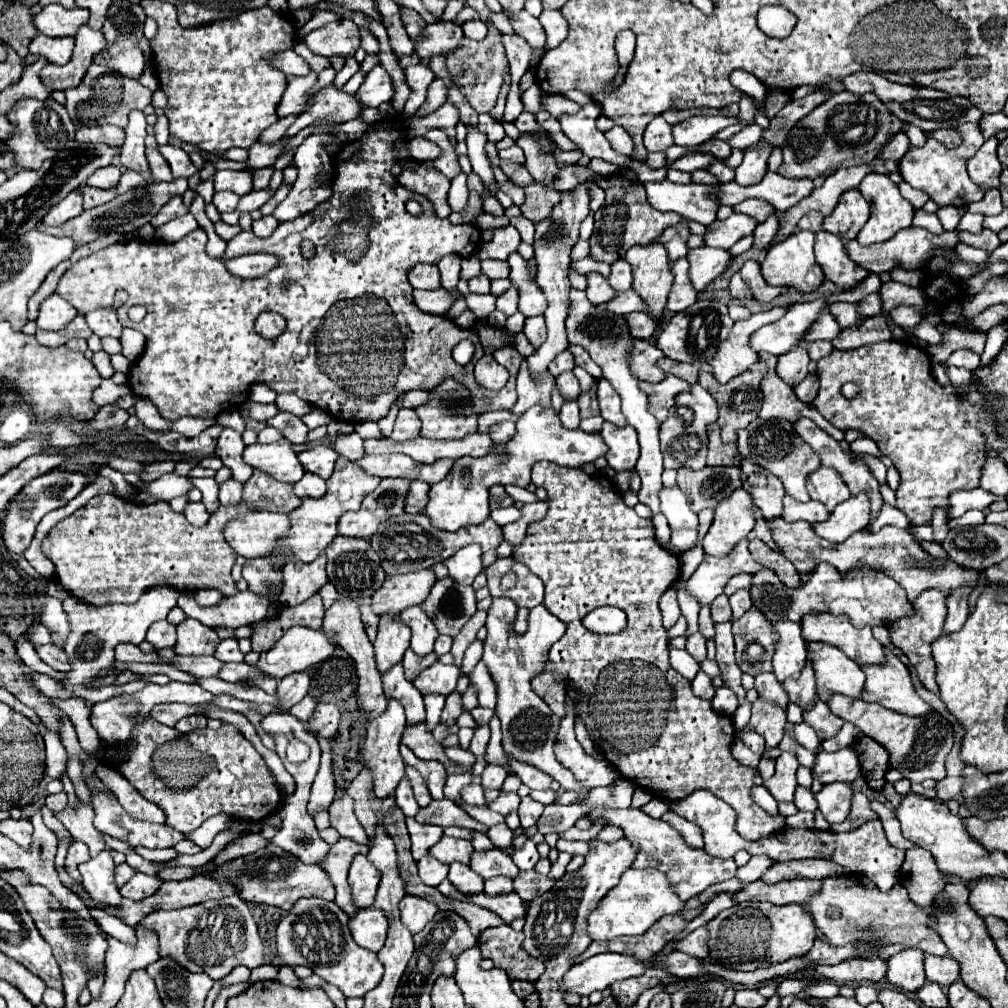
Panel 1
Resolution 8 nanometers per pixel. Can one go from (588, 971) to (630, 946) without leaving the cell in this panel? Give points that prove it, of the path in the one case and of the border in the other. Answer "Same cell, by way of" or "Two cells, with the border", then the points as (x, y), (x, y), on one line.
Two cells, with the border (574, 964), (583, 963), (586, 959), (602, 953), (631, 955), (643, 960)

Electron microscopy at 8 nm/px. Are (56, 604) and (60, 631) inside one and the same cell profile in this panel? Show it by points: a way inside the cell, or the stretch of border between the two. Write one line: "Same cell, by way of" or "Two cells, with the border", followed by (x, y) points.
Same cell, by way of (58, 618)

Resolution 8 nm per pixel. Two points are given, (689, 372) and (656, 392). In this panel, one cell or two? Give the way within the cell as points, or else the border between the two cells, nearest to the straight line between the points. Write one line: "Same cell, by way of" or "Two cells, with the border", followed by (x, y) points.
Two cells, with the border (665, 373), (671, 373), (672, 375), (679, 377), (680, 379), (685, 379), (688, 383), (691, 384)

